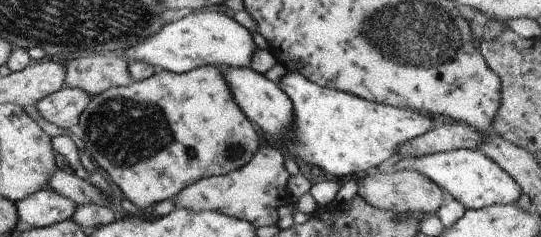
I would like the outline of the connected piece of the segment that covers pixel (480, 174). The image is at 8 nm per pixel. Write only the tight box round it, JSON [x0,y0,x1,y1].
[377,149,522,209]

